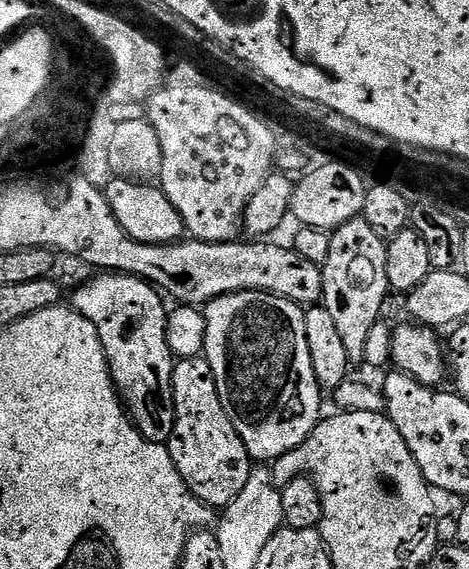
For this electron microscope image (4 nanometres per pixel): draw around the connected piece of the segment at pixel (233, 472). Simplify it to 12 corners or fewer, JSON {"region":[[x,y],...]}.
{"region":[[205,357],[173,373],[173,465],[196,497],[228,507],[251,454]]}

